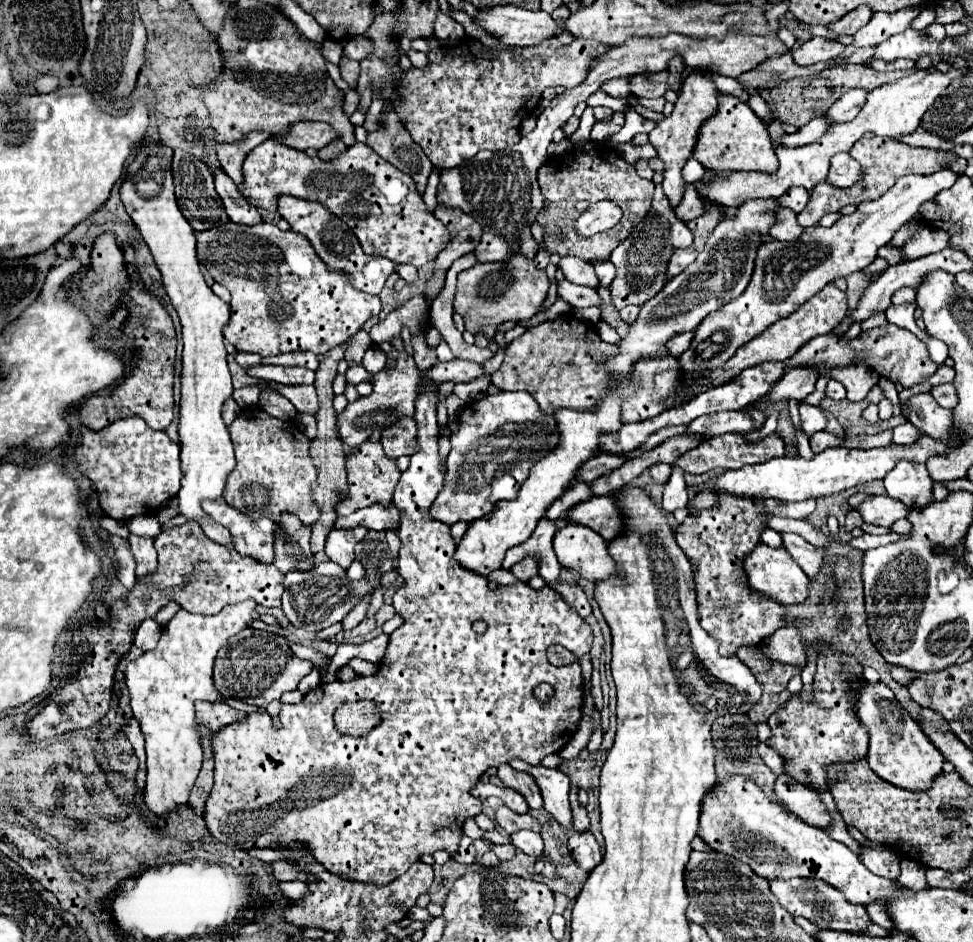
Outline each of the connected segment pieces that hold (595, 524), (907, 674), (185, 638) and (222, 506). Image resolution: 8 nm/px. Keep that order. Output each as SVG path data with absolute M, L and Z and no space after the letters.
M595 496L591 502L583 502L583 506L575 506L571 514L567 514L569 522L587 526L607 542L621 534L623 530L623 516L617 510L617 504L611 496Z
M891 666L891 668L889 668L889 674L891 674L891 678L893 678L895 682L905 684L905 686L909 686L909 684L917 678L917 672L907 670L907 668L901 668L901 666Z
M235 606L235 610L221 610L215 616L203 616L203 614L191 614L191 612L177 612L173 620L163 628L159 644L141 654L137 660L127 664L125 670L125 684L131 694L131 708L135 718L141 722L141 730L145 734L145 750L147 750L147 786L145 786L145 806L159 818L167 818L173 810L187 806L189 792L199 776L201 762L203 762L203 750L199 744L199 734L195 728L195 702L207 700L207 702L221 702L223 698L213 686L211 668L215 662L215 656L223 644L227 644L231 634L237 634L239 630L247 628L251 618L251 610L255 606Z
M224 499L216 501L205 500L202 509L215 522L229 528L237 552L243 556L259 558L263 564L273 562L273 522L269 518L247 518L239 510L231 508Z

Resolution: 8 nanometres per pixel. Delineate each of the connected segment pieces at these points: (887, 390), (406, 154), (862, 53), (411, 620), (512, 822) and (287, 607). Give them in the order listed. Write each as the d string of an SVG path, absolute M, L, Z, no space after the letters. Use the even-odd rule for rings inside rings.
M880 377L879 387L883 390L886 398L891 400L893 405L893 415L896 416L901 414L900 402L895 384L885 377Z
M389 100L385 108L387 110L383 118L387 120L379 130L367 134L367 146L371 146L371 150L375 150L383 160L391 162L395 168L409 174L415 180L415 186L423 196L433 164L423 154L423 150L413 142L407 128L399 120L399 116L393 112Z
M859 48L847 60L843 60L843 64L863 64L871 54L875 54L875 48Z
M427 390L427 394L419 394L419 402L415 404L415 420L419 424L419 452L411 456L411 466L401 474L399 484L395 486L393 494L393 504L401 510L401 528L399 528L399 538L401 538L401 548L399 548L399 558L397 558L397 570L399 576L403 578L403 584L395 590L393 594L393 608L395 612L403 618L403 624L389 636L389 646L385 656L381 658L379 670L373 676L357 676L351 682L329 682L329 684L319 684L315 690L307 692L299 704L283 704L279 722L281 726L273 726L273 718L267 712L251 712L245 716L243 722L235 722L231 726L225 726L223 730L213 732L211 736L211 746L213 746L213 760L215 760L215 786L205 802L205 822L207 830L223 844L235 846L235 848L273 848L275 842L287 846L291 842L299 842L311 850L311 854L333 874L345 878L345 880L355 880L355 882L365 882L365 884L375 884L375 886L385 886L405 874L413 862L419 860L421 854L431 854L437 850L447 850L449 856L453 858L459 840L461 840L461 830L467 818L475 818L481 812L481 802L475 800L469 790L479 782L481 774L491 768L509 762L511 758L521 758L527 764L539 766L541 760L547 754L559 752L567 742L571 742L575 728L579 726L581 720L581 708L583 708L583 678L581 678L581 666L579 662L573 662L563 668L555 668L549 664L545 656L545 648L553 644L561 644L569 652L573 652L577 658L587 654L593 644L593 632L591 626L563 600L561 594L551 590L549 586L543 586L541 590L533 590L525 582L515 582L511 586L499 586L497 590L489 590L487 580L483 576L477 576L461 566L455 564L453 554L455 554L455 544L449 534L449 526L443 522L435 522L427 516L429 506L433 504L435 496L443 488L445 474L439 468L439 454L437 454L437 392L439 390ZM475 620L485 620L487 622L487 632L485 634L475 634L471 630L471 624ZM541 682L547 682L553 686L553 696L549 702L539 702L533 696L533 688ZM351 700L373 700L383 716L383 722L373 728L367 736L353 738L353 736L343 736L337 732L333 724L333 712L343 704Z
M505 804L497 808L495 820L497 820L497 824L499 824L505 832L509 832L509 834L513 834L515 830L525 830L525 828L527 828L527 830L541 832L541 824L539 824L531 814L515 814L515 812L511 812Z
M321 562L315 564L311 570L291 570L283 576L283 612L287 620L295 628L303 628L307 632L319 632L323 628L329 628L337 622L341 622L353 606L359 604L359 600L367 594L373 594L383 584L383 574L377 574L373 578L363 576L361 580L353 582L347 578L345 570L335 562Z

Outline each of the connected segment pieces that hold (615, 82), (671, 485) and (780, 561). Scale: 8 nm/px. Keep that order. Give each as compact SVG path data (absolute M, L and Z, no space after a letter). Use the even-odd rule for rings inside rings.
M613 78L613 80L605 82L601 88L607 94L611 94L611 96L629 102L629 96L631 96L631 92L629 92L629 78Z
M673 468L673 474L665 484L665 492L663 492L663 510L675 512L677 508L685 508L687 502L689 498L687 498L687 486L683 482L683 470Z
M759 544L747 558L745 558L745 572L749 576L749 584L753 590L773 596L781 604L801 604L809 598L809 578L801 570L801 566L787 554L783 548L769 548Z

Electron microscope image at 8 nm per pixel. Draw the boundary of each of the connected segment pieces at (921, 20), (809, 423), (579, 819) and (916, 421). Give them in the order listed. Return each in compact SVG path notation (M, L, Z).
M923 6L921 12L919 12L919 16L911 22L911 28L913 30L923 30L929 24L933 24L933 20L935 20L935 8L933 6Z
M801 404L799 406L801 412L801 422L803 422L803 430L811 436L819 430L825 430L827 426L827 414L823 408L819 406L809 406L809 404Z
M571 788L569 791L569 801L572 807L575 830L589 830L589 818L587 818L587 812L579 806L578 791L578 788Z
M917 394L907 400L907 420L937 440L949 438L951 410L941 408L931 394Z

